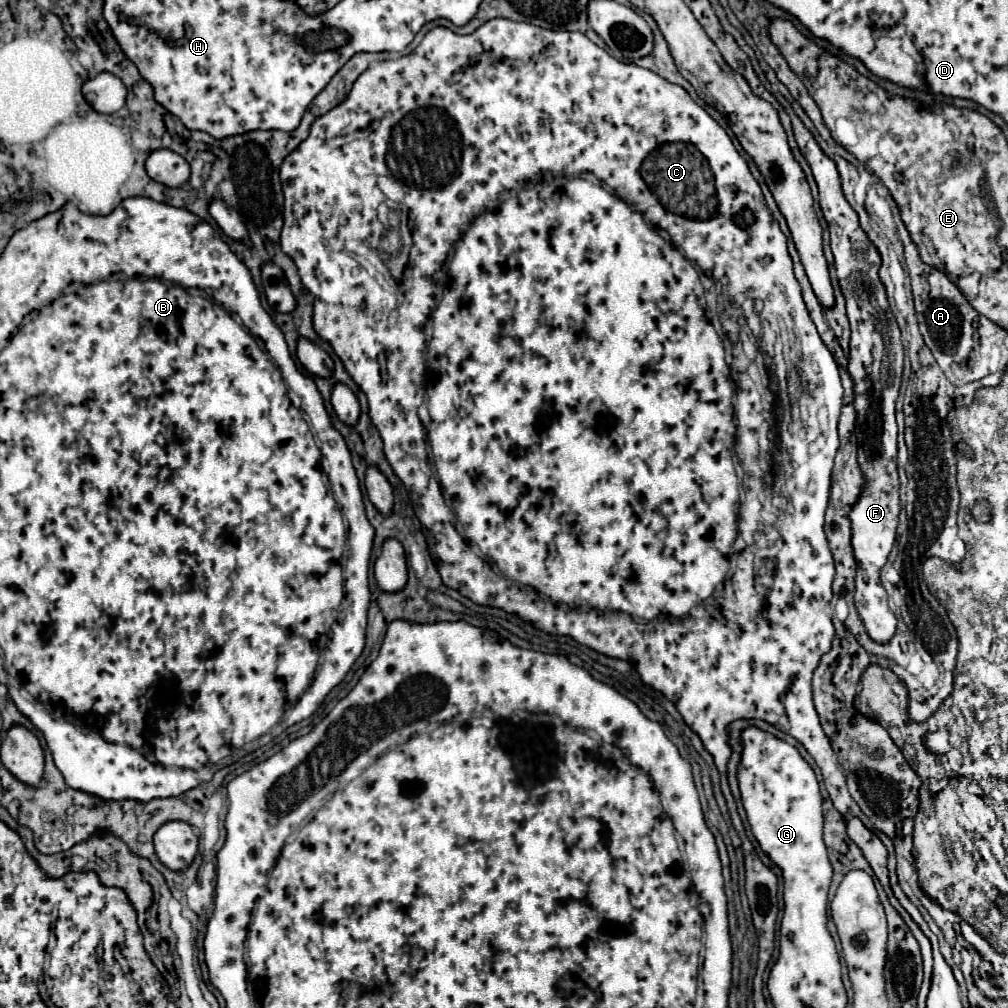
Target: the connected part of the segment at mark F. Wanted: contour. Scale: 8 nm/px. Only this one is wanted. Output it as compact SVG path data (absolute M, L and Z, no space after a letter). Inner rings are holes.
M793 122L795 140L801 154L811 166L815 182L819 186L819 206L829 226L831 250L835 256L835 268L839 286L845 296L847 318L851 324L849 340L849 366L847 372L855 386L855 434L859 442L857 464L863 474L863 490L857 502L851 506L851 546L857 560L855 574L855 608L867 628L867 634L875 642L887 642L895 634L897 618L887 606L887 592L881 586L879 572L887 562L887 556L895 542L897 516L899 516L899 476L897 476L897 422L895 422L895 402L901 386L903 372L903 344L899 338L899 326L887 296L885 288L877 276L881 266L881 256L867 234L861 230L855 210L849 206L841 192L841 178L837 166L831 158L823 154L819 144L813 140L811 132L801 124ZM885 424L889 424L889 436L885 436Z

